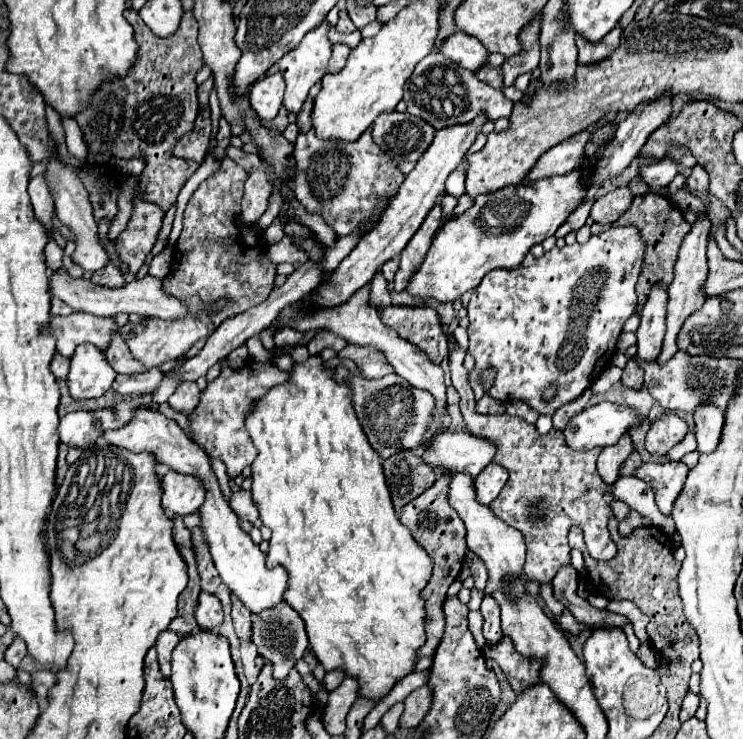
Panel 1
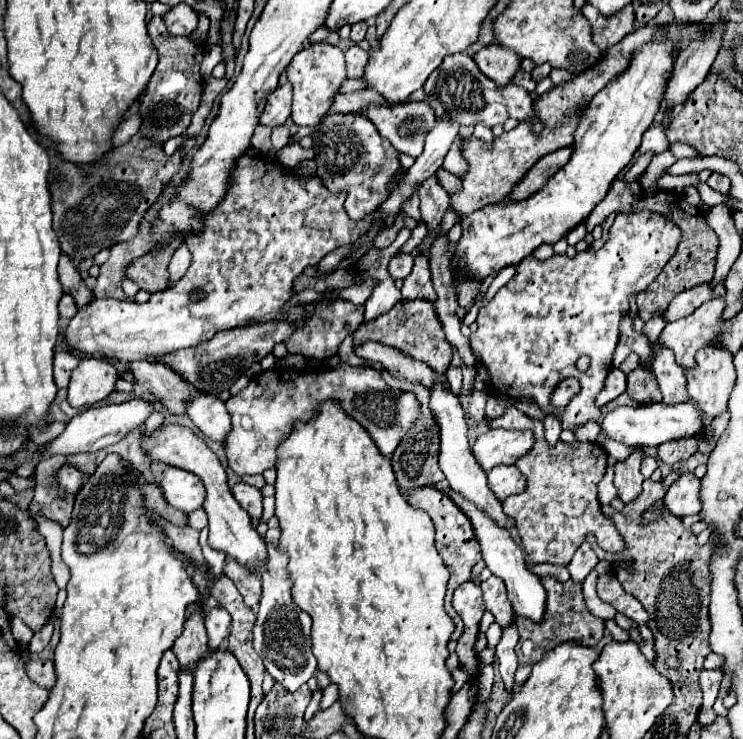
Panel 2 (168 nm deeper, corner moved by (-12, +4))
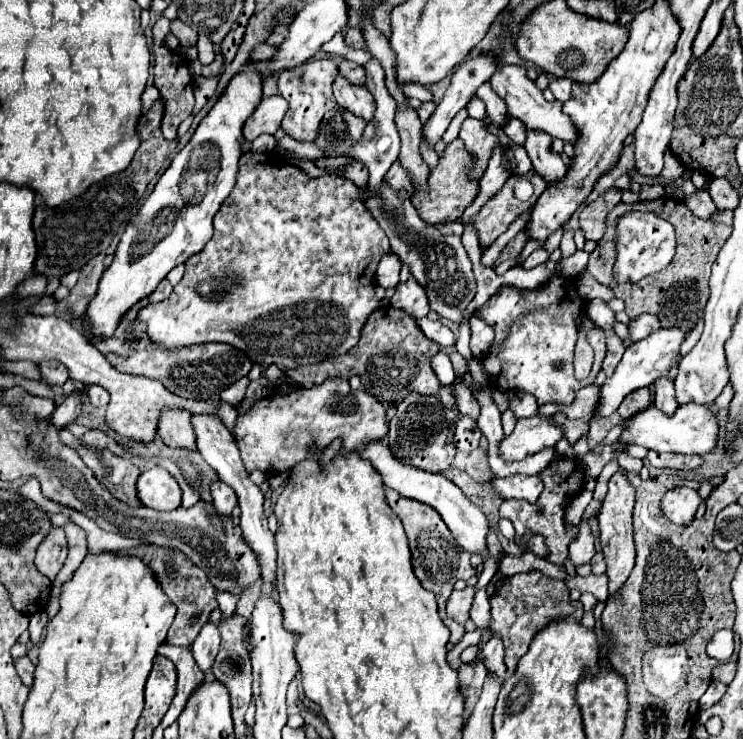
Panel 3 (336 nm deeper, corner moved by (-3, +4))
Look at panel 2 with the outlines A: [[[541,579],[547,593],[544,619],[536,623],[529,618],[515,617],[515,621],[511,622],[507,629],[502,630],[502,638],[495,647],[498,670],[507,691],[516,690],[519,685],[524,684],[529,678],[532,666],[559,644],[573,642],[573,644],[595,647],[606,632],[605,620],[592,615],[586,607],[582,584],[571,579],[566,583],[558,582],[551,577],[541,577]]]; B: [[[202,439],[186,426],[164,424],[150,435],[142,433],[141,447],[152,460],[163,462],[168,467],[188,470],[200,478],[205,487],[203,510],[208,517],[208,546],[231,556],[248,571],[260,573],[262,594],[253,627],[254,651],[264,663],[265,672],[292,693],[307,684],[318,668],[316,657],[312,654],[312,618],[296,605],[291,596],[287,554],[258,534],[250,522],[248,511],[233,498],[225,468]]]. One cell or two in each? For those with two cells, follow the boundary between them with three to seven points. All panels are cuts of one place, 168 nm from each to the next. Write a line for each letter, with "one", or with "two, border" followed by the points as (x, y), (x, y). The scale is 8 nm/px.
A: two, border (515, 620), (518, 639), (514, 646), (517, 660), (514, 681), (518, 685)
B: two, border (267, 541), (267, 561), (260, 572)

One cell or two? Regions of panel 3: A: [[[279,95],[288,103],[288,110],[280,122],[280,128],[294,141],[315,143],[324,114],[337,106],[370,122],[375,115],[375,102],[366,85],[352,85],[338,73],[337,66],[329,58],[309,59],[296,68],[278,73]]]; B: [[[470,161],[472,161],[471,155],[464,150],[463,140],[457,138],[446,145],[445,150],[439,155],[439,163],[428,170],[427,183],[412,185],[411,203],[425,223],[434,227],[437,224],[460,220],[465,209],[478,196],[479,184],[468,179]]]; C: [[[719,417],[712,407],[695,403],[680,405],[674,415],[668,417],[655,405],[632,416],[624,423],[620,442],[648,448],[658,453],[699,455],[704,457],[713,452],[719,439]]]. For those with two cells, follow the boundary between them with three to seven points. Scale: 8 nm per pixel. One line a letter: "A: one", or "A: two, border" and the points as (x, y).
A: two, border (338, 73), (331, 84), (332, 94), (338, 105)
B: one
C: one

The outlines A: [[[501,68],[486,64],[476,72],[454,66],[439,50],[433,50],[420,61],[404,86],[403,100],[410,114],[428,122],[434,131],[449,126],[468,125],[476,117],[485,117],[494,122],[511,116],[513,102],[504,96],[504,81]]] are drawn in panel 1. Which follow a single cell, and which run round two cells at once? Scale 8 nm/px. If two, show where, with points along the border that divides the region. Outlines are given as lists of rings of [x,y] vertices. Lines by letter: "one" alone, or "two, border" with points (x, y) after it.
A: two, border (475, 72), (474, 74), (480, 80), (501, 90)

